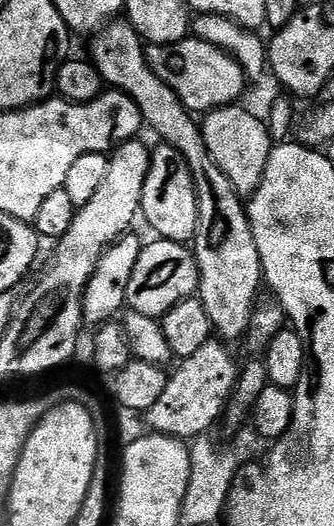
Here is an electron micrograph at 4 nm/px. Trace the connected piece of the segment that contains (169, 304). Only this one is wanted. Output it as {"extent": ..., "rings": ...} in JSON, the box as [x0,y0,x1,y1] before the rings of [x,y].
{"extent":[127,240,199,319],"rings":[[[166,240],[154,241],[148,241],[141,256],[137,256],[137,268],[133,268],[133,276],[129,276],[127,306],[141,312],[141,316],[162,319],[177,304],[198,295],[199,265],[190,245]]]}

